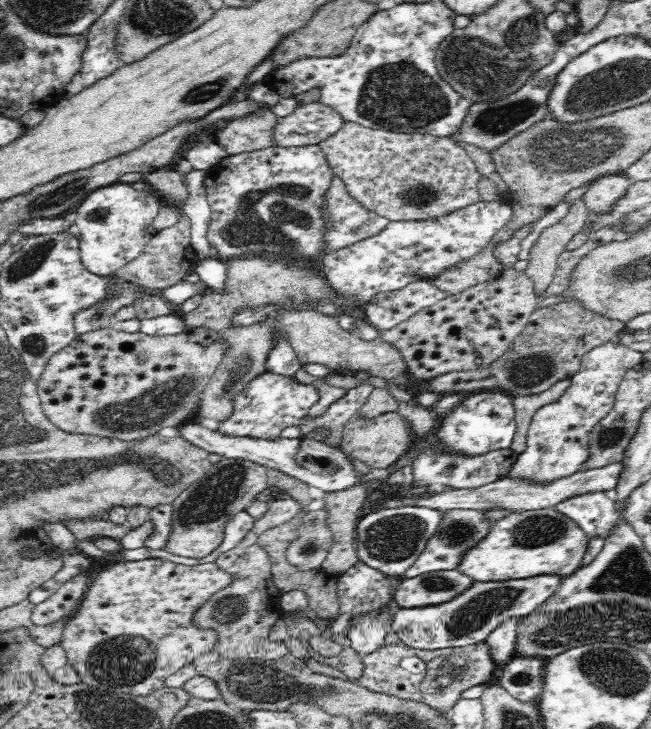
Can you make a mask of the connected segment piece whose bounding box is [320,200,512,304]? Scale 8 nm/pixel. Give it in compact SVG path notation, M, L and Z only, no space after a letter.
M506 201L476 202L446 216L428 220L390 221L384 230L350 246L327 252L320 263L330 286L360 304L379 293L401 290L418 280L438 277L447 269L473 258L512 218Z

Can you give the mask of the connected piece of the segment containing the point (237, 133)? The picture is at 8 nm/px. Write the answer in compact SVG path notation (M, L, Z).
M260 108L256 112L242 118L231 120L226 128L216 132L216 142L222 145L229 156L242 154L244 152L254 152L254 150L264 150L264 148L276 147L274 141L274 126L278 122L279 116L270 109Z

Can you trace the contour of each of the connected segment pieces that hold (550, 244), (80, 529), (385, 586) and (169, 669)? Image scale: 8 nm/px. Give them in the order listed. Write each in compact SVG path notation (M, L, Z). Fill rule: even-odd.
M583 197L575 200L566 216L544 229L530 249L525 274L534 282L537 296L542 296L552 284L559 257L566 250L568 242L585 228L588 210Z
M98 519L94 520L66 520L64 525L72 531L78 541L93 541L98 538L112 538L120 540L134 527L125 524L114 524L110 520Z
M359 560L346 572L336 577L336 598L339 598L338 616L328 619L330 621L326 631L328 636L332 633L347 634L352 619L385 607L391 601L391 584L385 574Z
M151 558L97 566L78 610L66 621L60 645L82 683L109 692L146 696L164 687L165 680L182 666L192 663L219 644L216 629L202 629L192 623L192 618L194 612L210 600L210 596L232 582L234 577L215 562L187 566Z

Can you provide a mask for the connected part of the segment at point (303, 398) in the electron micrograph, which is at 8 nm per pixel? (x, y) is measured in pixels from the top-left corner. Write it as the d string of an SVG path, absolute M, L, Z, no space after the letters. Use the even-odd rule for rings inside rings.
M266 371L252 378L244 386L242 393L235 397L234 412L230 418L218 422L218 431L228 436L274 440L281 436L284 428L298 426L318 400L318 389L311 384L302 384L295 377L284 377Z

